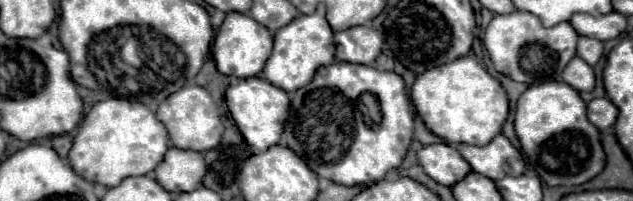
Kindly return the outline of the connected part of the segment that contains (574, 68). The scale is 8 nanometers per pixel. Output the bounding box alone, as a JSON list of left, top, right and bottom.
[562,56,594,92]

